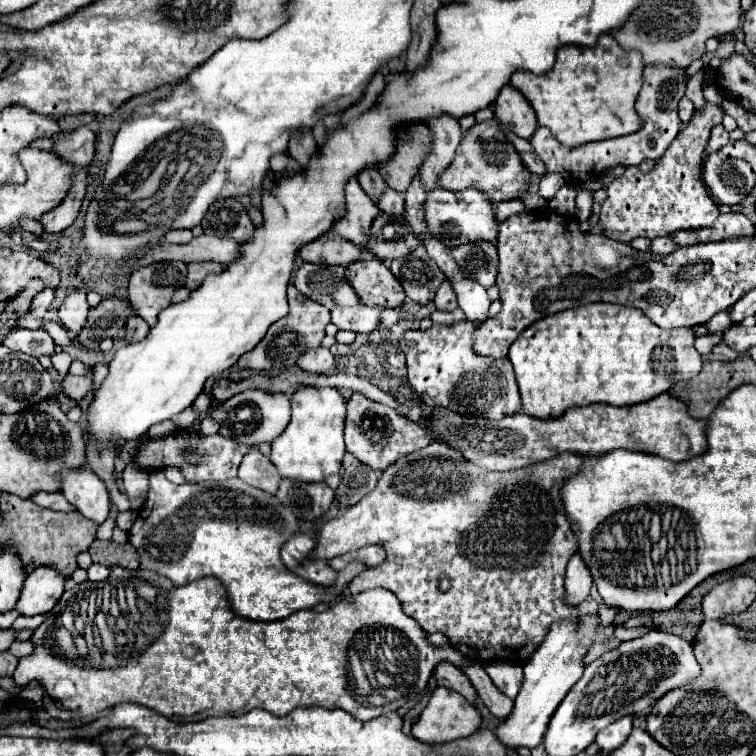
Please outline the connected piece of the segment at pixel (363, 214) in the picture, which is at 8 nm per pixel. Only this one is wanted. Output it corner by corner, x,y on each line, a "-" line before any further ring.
351,177
345,185
345,215
335,219
333,229
341,237
345,237
347,241
353,241
363,249
365,233
369,233
369,225
377,215
379,215
377,205
365,195
357,179

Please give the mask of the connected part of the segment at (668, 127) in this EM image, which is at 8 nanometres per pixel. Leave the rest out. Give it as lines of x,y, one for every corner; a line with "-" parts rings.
655,65
655,67
645,67
645,81
643,81
643,89
637,97
635,109
637,115
641,117
643,125
639,131
621,137
621,139
607,139
601,141
599,145
587,143
575,149
569,149
565,145
561,145
545,127
537,127
537,131
533,133
533,137
529,139
529,143
533,145
533,151
537,153
537,157
545,163
545,173
559,173
563,175
563,179
567,181
567,185
577,185
583,183
587,179
595,179
599,177
607,167
613,165
639,165
645,159
659,159
665,149
671,145
671,141
677,137
679,133
679,117
677,117
677,103
685,93
685,85
687,79
683,77
681,69
671,69
671,67
663,67
663,65

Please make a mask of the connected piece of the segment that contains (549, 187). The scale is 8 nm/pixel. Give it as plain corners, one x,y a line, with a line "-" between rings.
543,175
541,177
541,181
539,181
539,195
543,197
543,199
551,199
557,191
559,191
559,187
563,185
565,181
561,181
561,177
553,177
553,175

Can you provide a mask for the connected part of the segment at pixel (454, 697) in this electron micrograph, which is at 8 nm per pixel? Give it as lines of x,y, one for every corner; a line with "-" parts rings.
437,687
433,691
427,707
421,711
417,723
413,725
411,735
415,739
427,741
427,743
445,743
445,741
469,737
471,733
475,733
479,729
479,725
481,725
481,713
473,703
469,703
457,691
451,691
447,687

